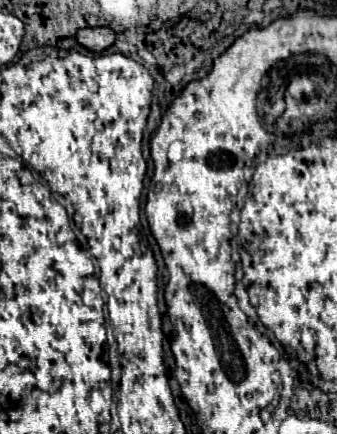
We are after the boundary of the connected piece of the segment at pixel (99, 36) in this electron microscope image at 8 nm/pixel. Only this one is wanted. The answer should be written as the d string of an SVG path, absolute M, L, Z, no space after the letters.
M84 28L76 34L78 42L90 52L104 52L116 40L116 34L110 28Z

